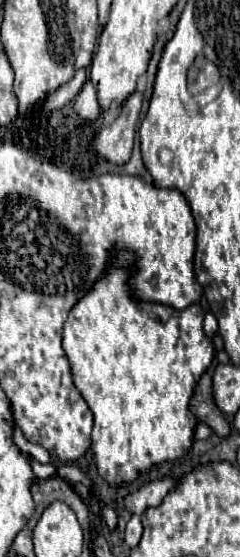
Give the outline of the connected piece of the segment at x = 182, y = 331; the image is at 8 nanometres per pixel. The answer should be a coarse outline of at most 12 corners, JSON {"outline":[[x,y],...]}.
{"outline":[[130,252],[62,348],[114,488],[194,444],[204,310],[130,298]]}

